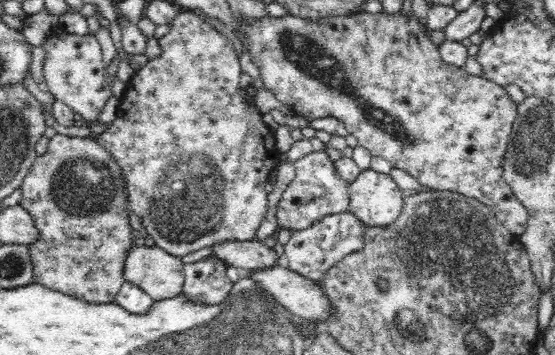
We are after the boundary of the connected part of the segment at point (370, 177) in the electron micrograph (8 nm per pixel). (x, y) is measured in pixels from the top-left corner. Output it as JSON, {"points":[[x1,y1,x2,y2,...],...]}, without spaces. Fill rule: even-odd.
{"points":[[369,168,350,184,348,212,367,228,385,228,400,217,406,193,399,190,390,175]]}

